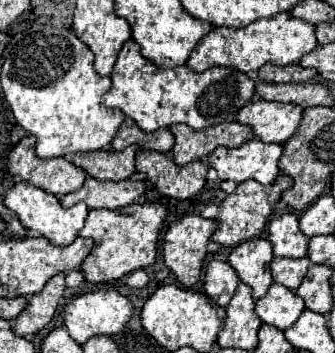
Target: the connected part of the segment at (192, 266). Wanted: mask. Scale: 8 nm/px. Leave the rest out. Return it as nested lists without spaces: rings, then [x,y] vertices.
[[[186,215],[168,227],[164,241],[162,241],[162,257],[164,257],[166,267],[174,271],[174,275],[178,277],[182,285],[192,287],[200,281],[204,259],[208,255],[208,243],[212,241],[212,233],[218,229],[218,225],[220,223],[216,219],[204,219],[200,215]]]

